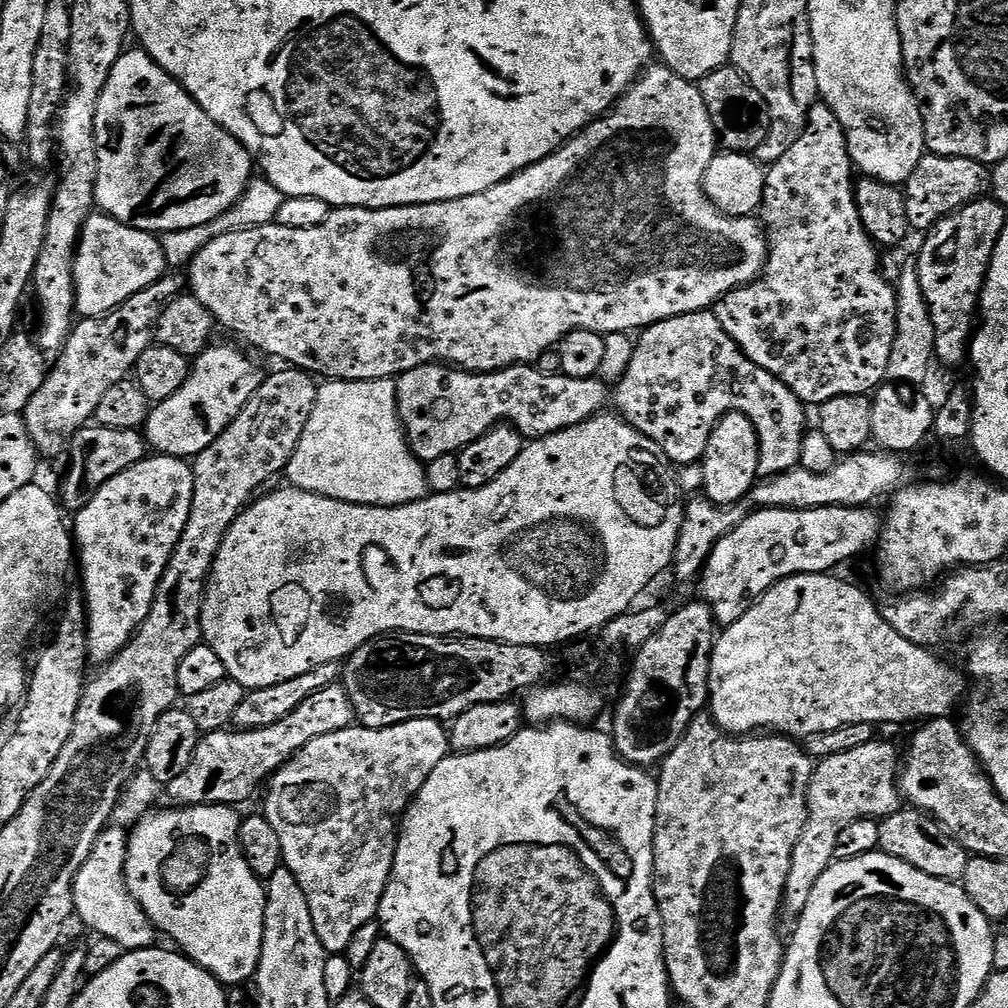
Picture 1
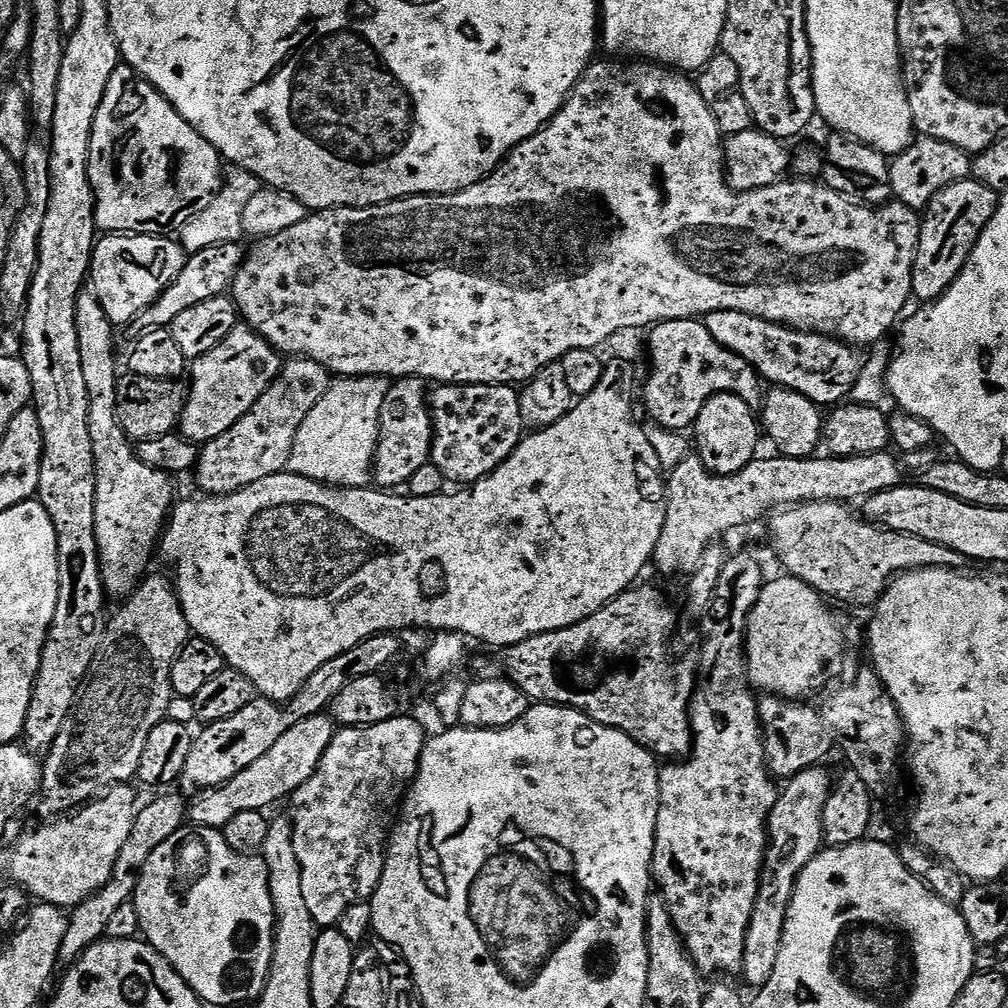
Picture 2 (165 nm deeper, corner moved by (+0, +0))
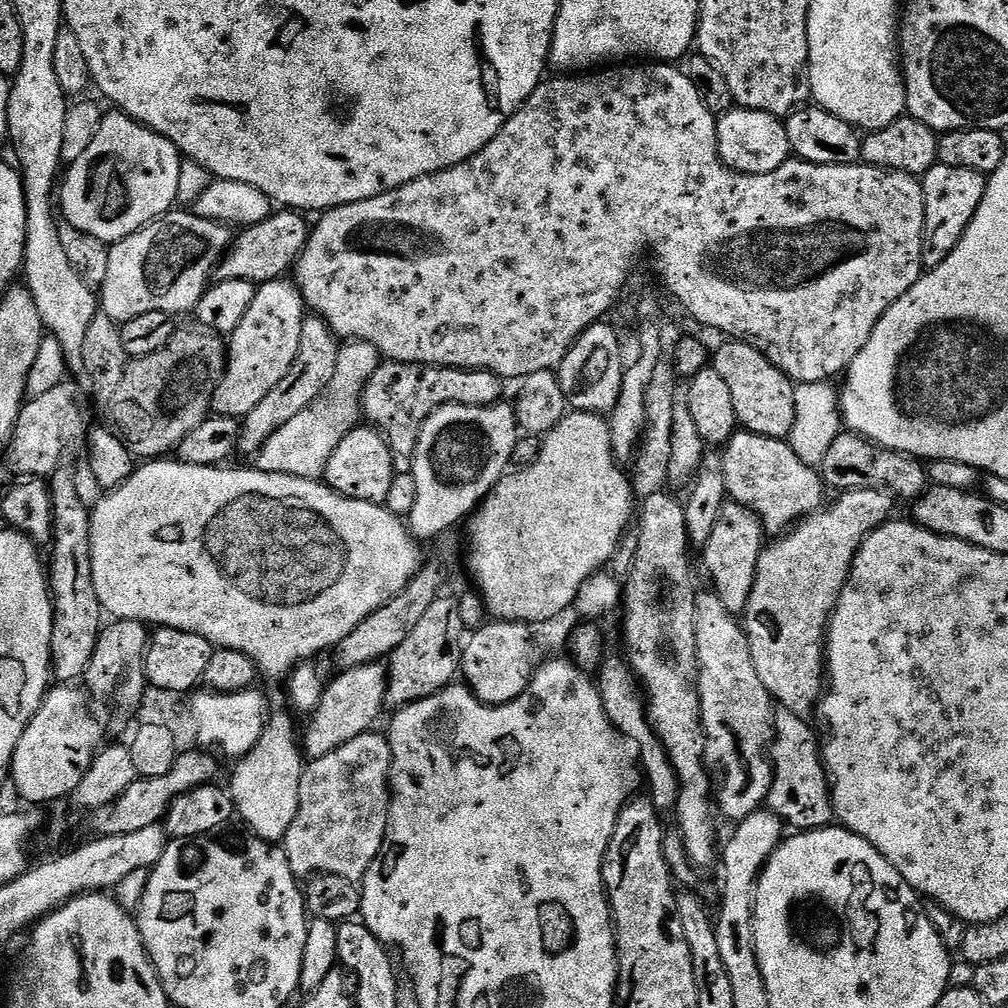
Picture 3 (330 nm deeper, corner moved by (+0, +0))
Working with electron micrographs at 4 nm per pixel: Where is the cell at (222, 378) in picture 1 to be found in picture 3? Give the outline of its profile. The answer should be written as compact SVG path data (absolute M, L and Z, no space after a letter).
M281 278L268 280L259 285L254 294L254 302L250 302L250 310L238 322L238 326L230 334L226 347L228 350L228 363L224 370L224 377L216 387L216 393L212 395L212 408L221 416L235 416L243 418L286 378L290 366L294 366L294 358L298 358L298 342L302 338L302 322L306 315L304 297L301 296L299 287L291 279Z

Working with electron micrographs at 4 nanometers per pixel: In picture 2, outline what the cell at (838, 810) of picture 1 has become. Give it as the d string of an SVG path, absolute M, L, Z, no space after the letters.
M817 766L802 770L783 785L775 804L768 814L768 842L764 853L764 869L760 872L760 889L752 916L748 922L748 933L744 938L744 962L742 973L753 989L759 990L774 974L774 962L778 962L778 950L784 933L784 919L788 916L788 902L796 879L815 856L822 851L824 831L822 830L822 810L826 798L832 792L833 777L828 777L827 767Z

